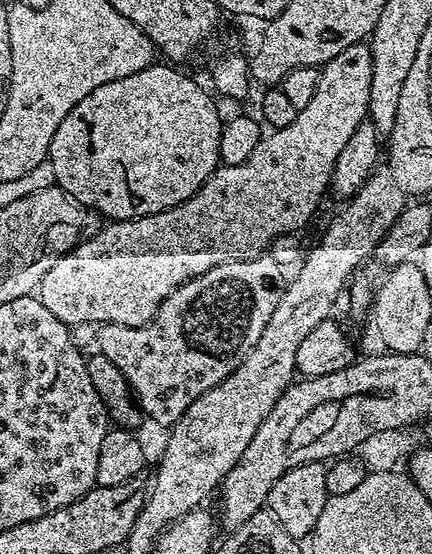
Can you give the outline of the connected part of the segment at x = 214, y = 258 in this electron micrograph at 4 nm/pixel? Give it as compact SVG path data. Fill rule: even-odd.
M360 43L345 47L341 55L329 59L319 69L317 95L299 111L297 119L284 129L271 129L257 143L253 155L245 163L220 164L214 175L185 203L136 221L112 221L104 224L93 239L82 241L75 249L57 259L45 279L41 279L37 296L45 308L68 327L75 325L124 325L141 327L148 325L157 315L161 303L189 279L209 271L226 261L244 261L264 256L272 241L282 233L298 234L311 221L319 209L323 196L328 196L333 167L337 155L353 131L368 120L369 87L373 83L373 55L371 46Z

